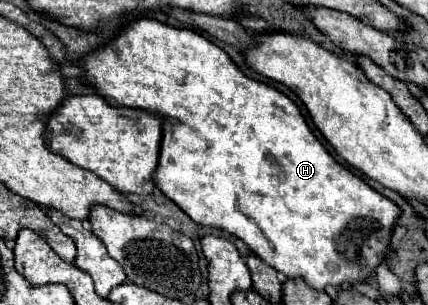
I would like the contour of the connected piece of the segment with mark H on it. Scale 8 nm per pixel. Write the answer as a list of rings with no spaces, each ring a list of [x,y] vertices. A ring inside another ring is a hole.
[[[140,17],[130,23],[126,23],[120,33],[104,47],[90,51],[80,59],[80,69],[84,73],[84,81],[92,87],[96,87],[98,95],[104,95],[108,105],[116,107],[136,107],[144,109],[148,113],[154,113],[162,119],[162,143],[160,143],[160,159],[158,167],[152,175],[156,187],[170,199],[174,201],[190,219],[198,225],[208,225],[208,227],[218,227],[228,231],[230,235],[242,239],[266,265],[270,265],[276,271],[282,271],[286,277],[302,277],[310,287],[314,289],[324,289],[326,285],[334,287],[346,287],[360,283],[368,277],[374,275],[374,269],[382,263],[382,259],[388,255],[388,239],[392,235],[392,227],[396,217],[400,215],[398,205],[394,205],[390,199],[374,191],[370,185],[366,185],[360,177],[352,175],[346,167],[334,161],[330,153],[326,153],[324,145],[312,135],[308,129],[300,109],[280,91],[276,91],[270,85],[258,83],[250,77],[246,77],[234,63],[232,59],[214,43],[204,39],[200,33],[192,29],[178,29],[170,27],[166,23],[160,23],[158,19],[150,17]]]

